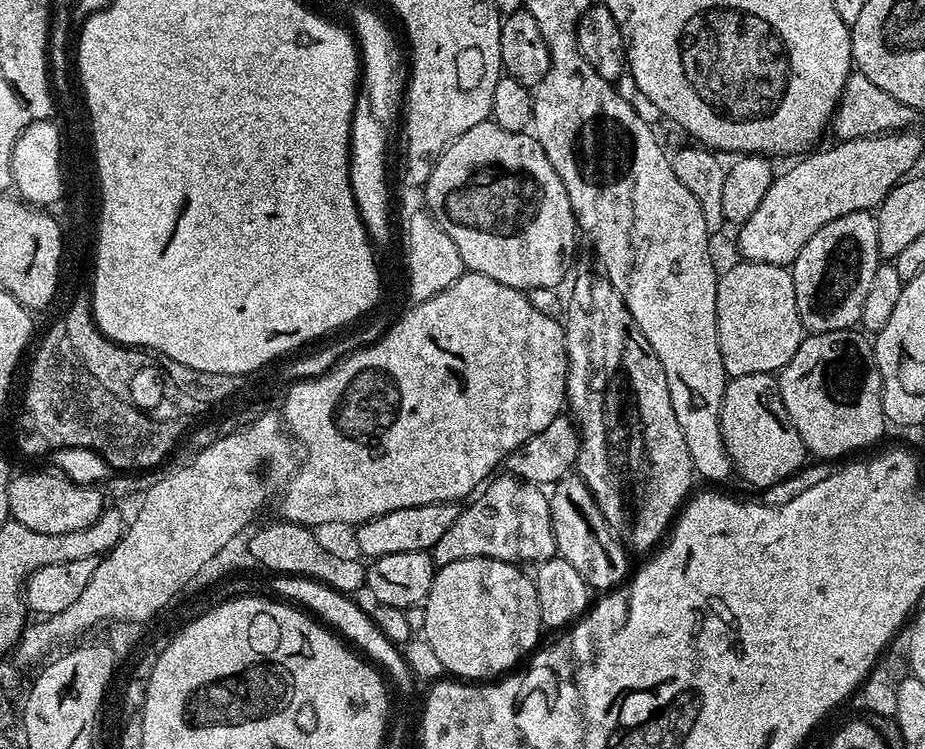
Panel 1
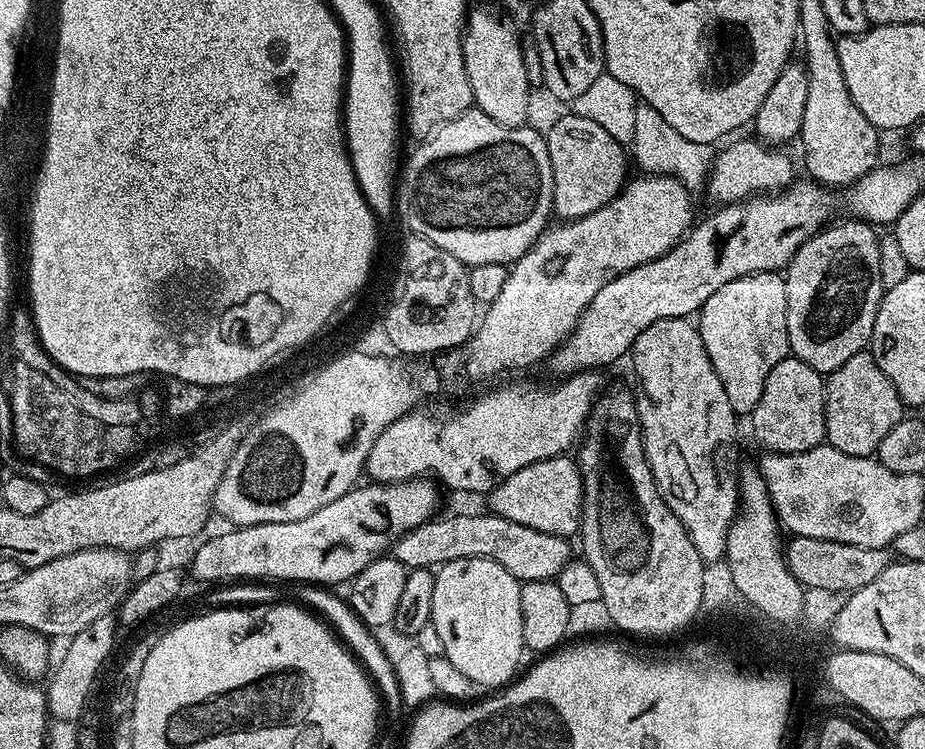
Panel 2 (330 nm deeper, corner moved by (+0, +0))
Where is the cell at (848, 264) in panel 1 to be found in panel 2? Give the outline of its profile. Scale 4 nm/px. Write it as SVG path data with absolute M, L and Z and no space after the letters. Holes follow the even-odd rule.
M848 218L845 221L845 224L833 223L808 239L796 251L783 273L786 282L788 347L791 355L806 362L806 366L821 374L831 374L838 370L838 366L850 362L854 354L869 347L874 330L874 318L878 314L880 300L886 291L878 274L880 236L877 229L855 218Z

